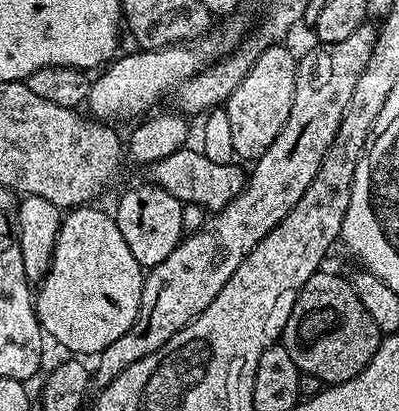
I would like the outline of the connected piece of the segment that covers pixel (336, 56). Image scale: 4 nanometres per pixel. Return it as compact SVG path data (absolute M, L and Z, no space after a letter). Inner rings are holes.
M361 24L349 38L344 38L344 42L318 44L311 52L297 57L296 94L292 94L292 114L288 114L284 130L276 134L276 142L268 146L264 155L253 161L254 173L249 173L242 193L219 212L207 215L205 222L195 232L183 235L176 250L172 250L172 254L168 254L168 258L164 258L160 266L145 273L136 322L132 322L126 333L116 342L112 342L112 346L97 353L98 369L95 367L92 372L92 384L95 389L101 390L109 386L120 374L124 374L128 366L132 366L132 362L148 358L148 354L160 350L160 346L164 346L164 342L168 342L172 334L184 330L184 326L188 326L197 316L204 314L212 298L216 298L216 294L224 290L224 282L232 278L236 266L240 266L247 254L294 209L300 198L304 198L304 190L312 186L312 178L316 178L316 170L320 170L320 162L324 162L324 154L328 154L328 146L332 146L332 138L336 138L340 130L340 122L348 110L348 102L352 102L352 90L356 90L360 74L364 74L364 66L368 66L368 58L372 58L372 46L376 46L378 37L378 28L372 24Z

